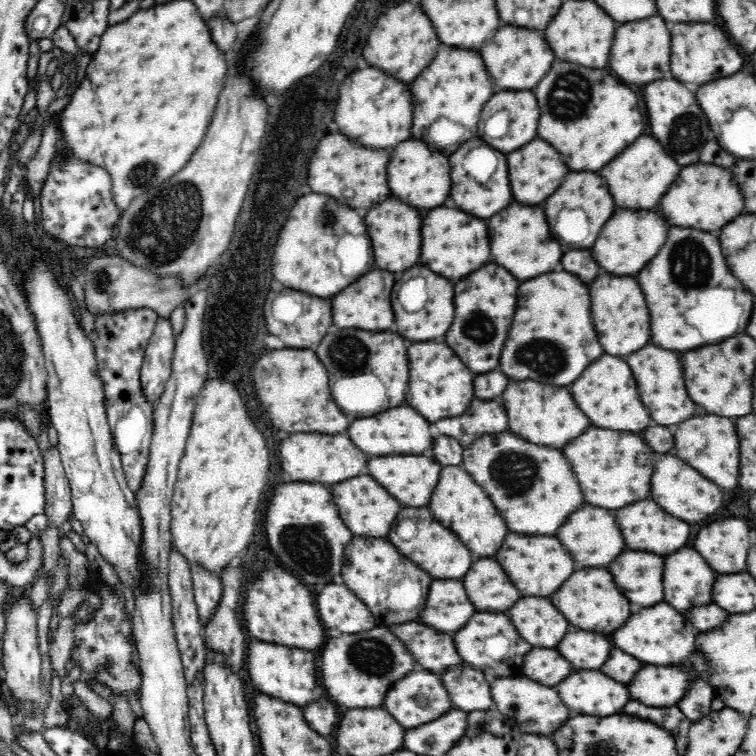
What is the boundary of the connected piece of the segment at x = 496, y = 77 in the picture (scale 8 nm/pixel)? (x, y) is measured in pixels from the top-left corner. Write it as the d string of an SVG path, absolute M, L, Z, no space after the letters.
M506 24L496 30L496 34L480 47L484 60L488 62L488 70L497 90L512 88L512 90L533 89L548 74L552 62L556 60L554 50L546 42L544 34L538 30L530 30L524 26Z

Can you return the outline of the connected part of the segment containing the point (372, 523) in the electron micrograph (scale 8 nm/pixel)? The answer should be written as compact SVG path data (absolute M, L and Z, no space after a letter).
M372 476L350 478L348 482L332 486L332 490L336 490L336 504L340 506L340 514L354 534L374 538L386 538L390 534L400 512L400 502L386 488L382 488Z

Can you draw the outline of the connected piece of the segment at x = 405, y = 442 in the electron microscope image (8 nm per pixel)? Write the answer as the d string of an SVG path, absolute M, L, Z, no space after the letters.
M398 406L384 410L370 418L358 418L348 428L348 436L360 450L372 456L384 456L384 454L424 454L432 450L434 436L430 430L430 422L412 406Z

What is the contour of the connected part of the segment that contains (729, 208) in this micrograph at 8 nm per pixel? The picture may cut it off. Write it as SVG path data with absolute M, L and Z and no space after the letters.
M706 162L684 166L680 170L680 178L672 184L672 190L668 190L668 194L662 198L664 216L668 218L668 222L698 230L724 228L744 212L744 206L744 192L730 168Z

